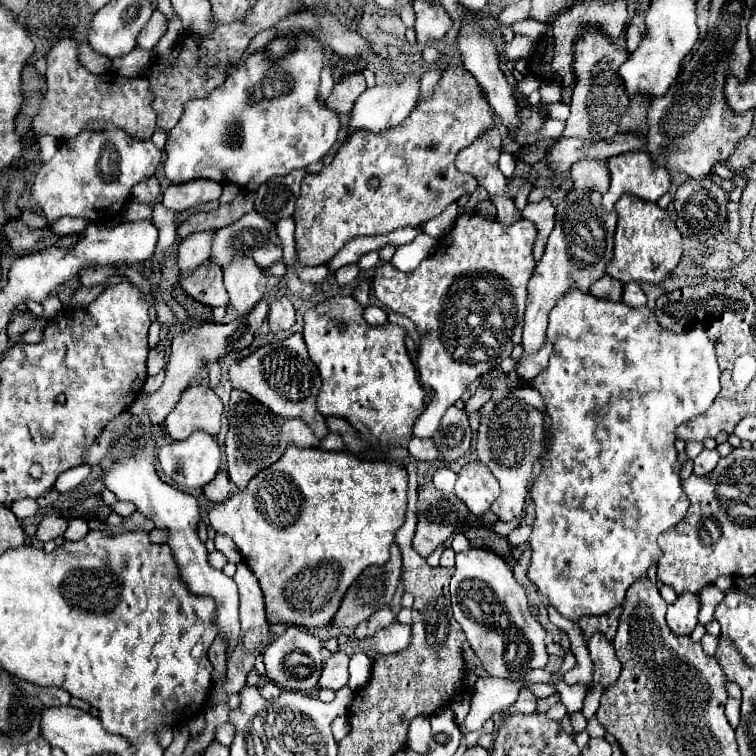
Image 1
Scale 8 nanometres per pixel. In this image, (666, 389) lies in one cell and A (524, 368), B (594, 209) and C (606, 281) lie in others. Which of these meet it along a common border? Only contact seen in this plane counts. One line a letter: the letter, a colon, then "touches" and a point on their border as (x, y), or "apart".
A: touches (548, 361)
B: touches (557, 302)
C: touches (603, 298)

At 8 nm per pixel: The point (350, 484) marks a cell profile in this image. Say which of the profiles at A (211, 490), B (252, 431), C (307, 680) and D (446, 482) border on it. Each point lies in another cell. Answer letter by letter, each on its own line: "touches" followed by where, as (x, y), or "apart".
A: touches (226, 499)
B: touches (275, 461)
C: touches (296, 625)
D: apart

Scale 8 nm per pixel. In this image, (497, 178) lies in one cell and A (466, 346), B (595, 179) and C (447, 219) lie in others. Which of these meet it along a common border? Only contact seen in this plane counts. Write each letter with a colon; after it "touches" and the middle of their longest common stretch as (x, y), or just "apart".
A: touches (506, 224)
B: apart
C: apart

